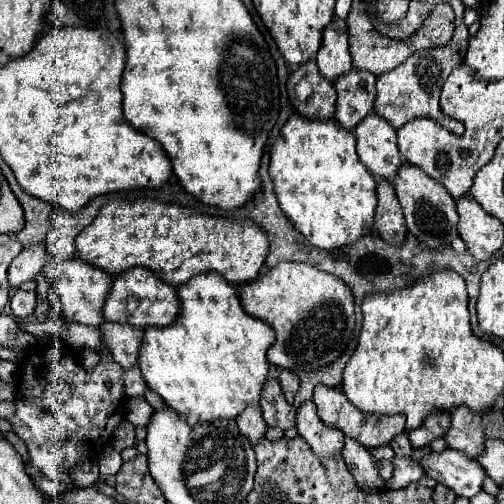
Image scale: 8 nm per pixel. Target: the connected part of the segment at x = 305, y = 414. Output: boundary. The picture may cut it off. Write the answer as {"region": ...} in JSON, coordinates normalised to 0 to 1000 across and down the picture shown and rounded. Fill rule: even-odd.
{"region":[[[603,798],[603,806],[591,810],[587,849],[591,861],[611,877],[619,897],[635,909],[667,905],[683,889],[683,861],[671,849],[655,849],[635,837],[623,798]]]}

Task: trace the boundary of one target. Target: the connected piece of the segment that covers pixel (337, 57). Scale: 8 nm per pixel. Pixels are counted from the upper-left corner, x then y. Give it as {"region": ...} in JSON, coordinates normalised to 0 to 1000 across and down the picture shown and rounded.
{"region":[[[663,36],[639,67],[639,91],[627,111],[635,147],[655,163],[698,139],[698,115],[690,103],[690,52],[687,40]]]}

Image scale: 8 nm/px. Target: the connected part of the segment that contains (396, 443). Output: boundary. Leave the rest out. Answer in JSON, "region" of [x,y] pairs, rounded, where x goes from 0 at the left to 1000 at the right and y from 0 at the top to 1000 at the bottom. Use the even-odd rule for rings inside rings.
{"region":[[[810,857],[790,861],[790,865],[774,877],[774,885],[782,889],[786,905],[817,905],[817,897],[821,897],[821,889],[813,885],[813,873],[810,873]]]}

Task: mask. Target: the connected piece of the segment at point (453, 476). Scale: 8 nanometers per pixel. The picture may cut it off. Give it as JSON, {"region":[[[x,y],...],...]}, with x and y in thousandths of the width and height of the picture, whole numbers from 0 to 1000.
{"region":[[[885,889],[881,897],[853,897],[833,913],[833,921],[853,948],[925,988],[944,984],[964,948],[964,937],[944,909],[929,909],[897,889]]]}

